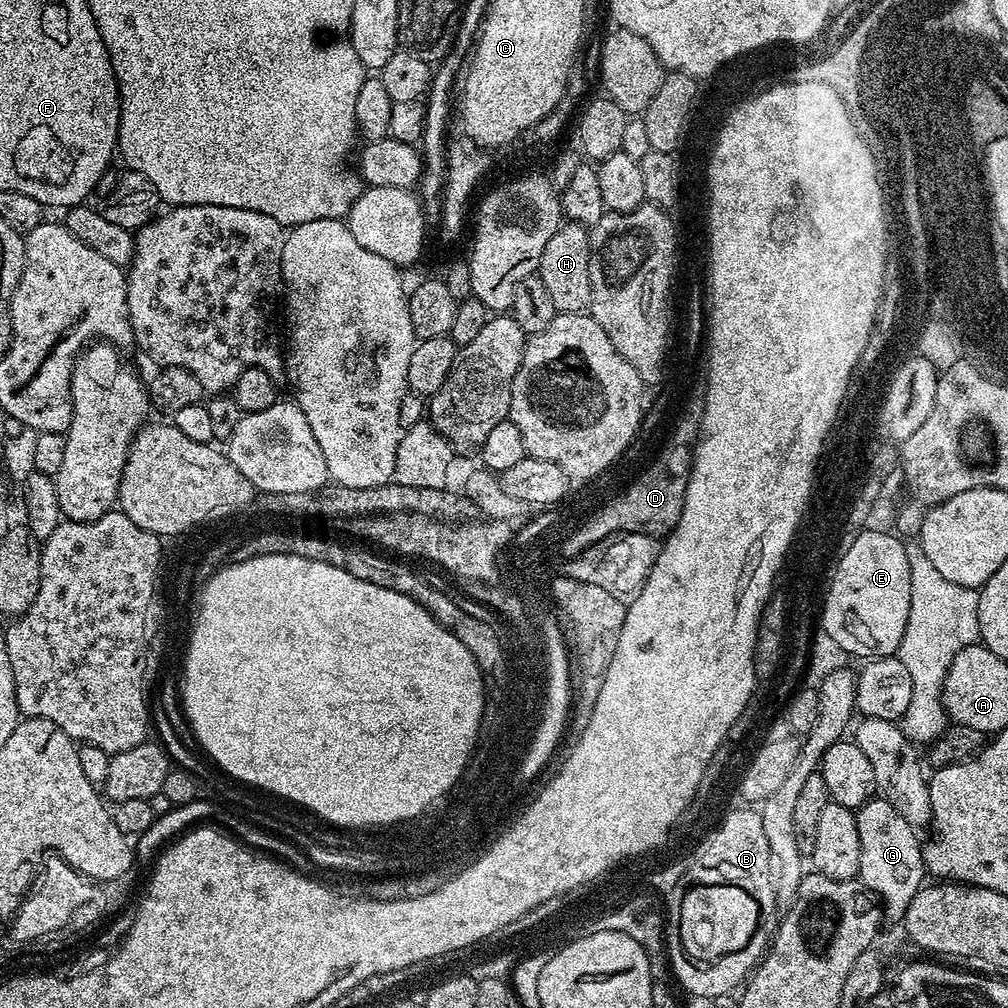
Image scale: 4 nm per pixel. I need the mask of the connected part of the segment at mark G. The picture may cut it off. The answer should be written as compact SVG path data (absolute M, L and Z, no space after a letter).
M883 798L868 800L861 808L855 809L855 813L858 842L862 842L862 862L858 879L873 897L882 901L883 911L887 915L889 912L896 922L903 921L910 902L926 884L922 840L916 837L917 829Z

